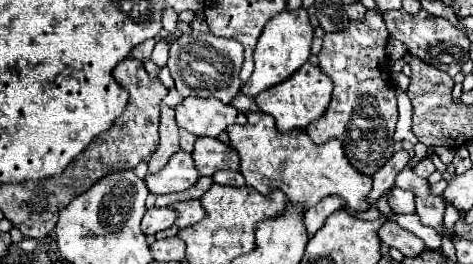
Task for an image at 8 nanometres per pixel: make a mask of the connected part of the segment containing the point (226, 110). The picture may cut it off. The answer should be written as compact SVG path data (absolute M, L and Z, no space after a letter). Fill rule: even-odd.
M209 97L183 99L183 103L175 107L175 113L177 113L177 125L197 137L201 135L217 137L231 125L247 123L247 117L239 113L235 107Z

